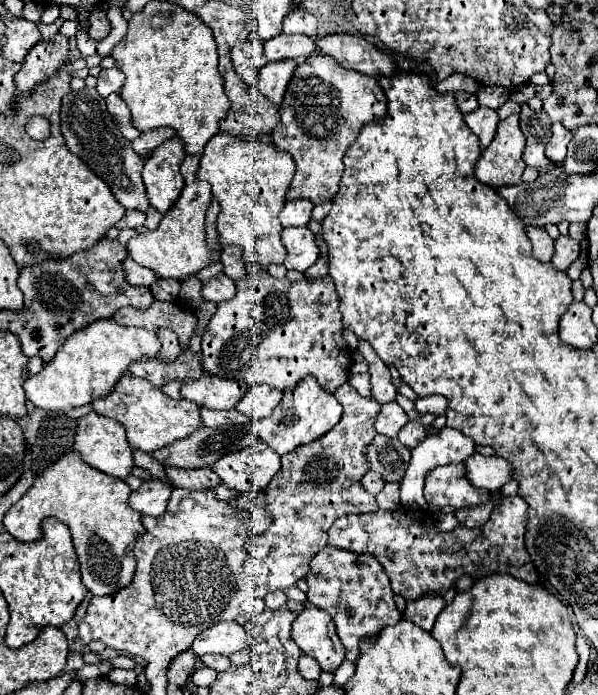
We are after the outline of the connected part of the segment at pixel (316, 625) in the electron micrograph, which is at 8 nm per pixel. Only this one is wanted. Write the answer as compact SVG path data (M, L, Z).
M305 602L305 610L293 622L293 640L303 654L315 658L323 672L335 672L345 660L345 648L335 632L335 624L325 610Z

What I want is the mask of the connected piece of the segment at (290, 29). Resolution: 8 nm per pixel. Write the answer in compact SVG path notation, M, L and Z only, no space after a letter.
M295 8L289 16L285 16L285 20L283 20L283 32L285 34L315 36L315 32L317 32L317 18L311 16L303 8Z

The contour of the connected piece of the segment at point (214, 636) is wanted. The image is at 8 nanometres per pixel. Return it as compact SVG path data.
M221 622L215 624L207 630L203 630L195 642L193 642L193 652L197 656L203 654L235 654L241 652L245 648L249 648L249 632L245 626L237 624L237 622Z

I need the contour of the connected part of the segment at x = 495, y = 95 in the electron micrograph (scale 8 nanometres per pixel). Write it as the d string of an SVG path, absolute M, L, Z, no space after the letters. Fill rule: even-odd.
M481 86L481 90L477 92L479 106L487 106L493 110L497 110L507 98L509 98L509 90L501 86Z

